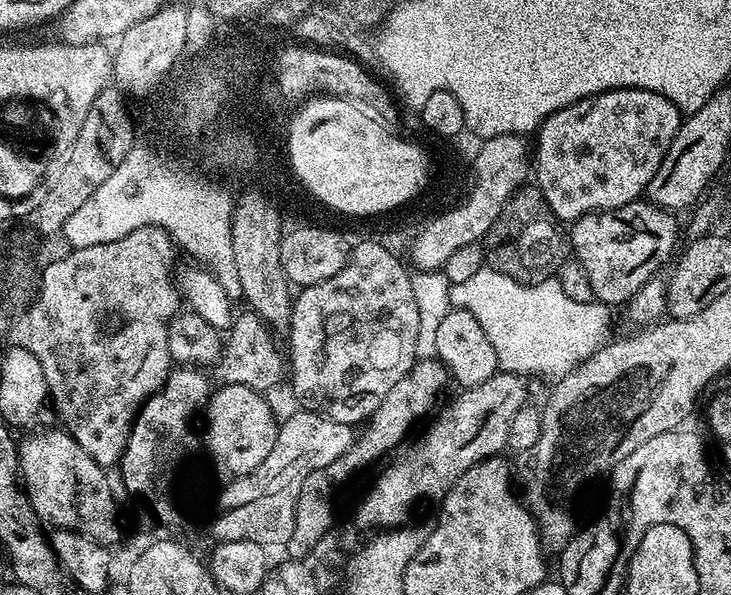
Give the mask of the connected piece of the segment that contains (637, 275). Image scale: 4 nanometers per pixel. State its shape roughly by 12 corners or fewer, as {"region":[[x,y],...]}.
{"region":[[641,198],[571,225],[599,303],[623,305],[677,248]]}

